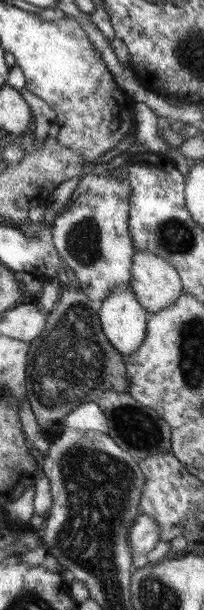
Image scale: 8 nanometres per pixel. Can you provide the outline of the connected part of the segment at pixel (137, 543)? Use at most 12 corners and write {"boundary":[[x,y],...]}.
{"boundary":[[136,516],[128,531],[134,557],[148,554],[160,541],[157,522]]}

